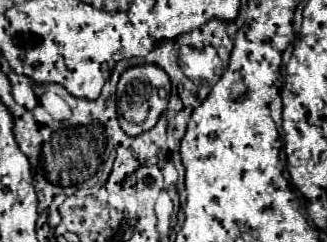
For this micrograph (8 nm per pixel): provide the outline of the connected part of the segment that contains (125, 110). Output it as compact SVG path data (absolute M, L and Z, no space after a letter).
M144 64L144 66L134 66L128 68L118 82L118 120L120 126L126 130L128 136L138 136L142 132L148 132L156 126L160 116L164 114L170 98L170 80L168 74L154 66L154 64Z

